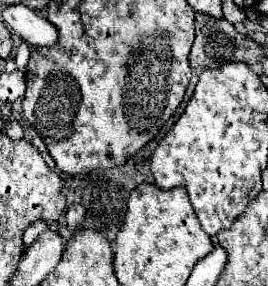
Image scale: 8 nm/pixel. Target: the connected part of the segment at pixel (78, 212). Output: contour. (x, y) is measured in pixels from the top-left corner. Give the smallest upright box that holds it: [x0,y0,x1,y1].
[66,204,84,228]

